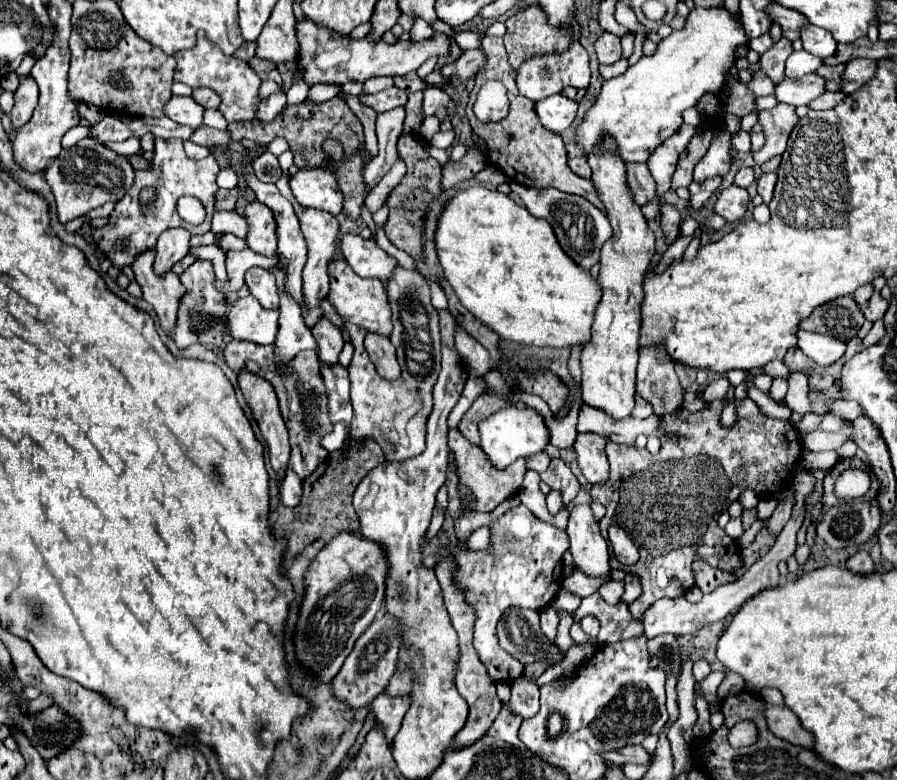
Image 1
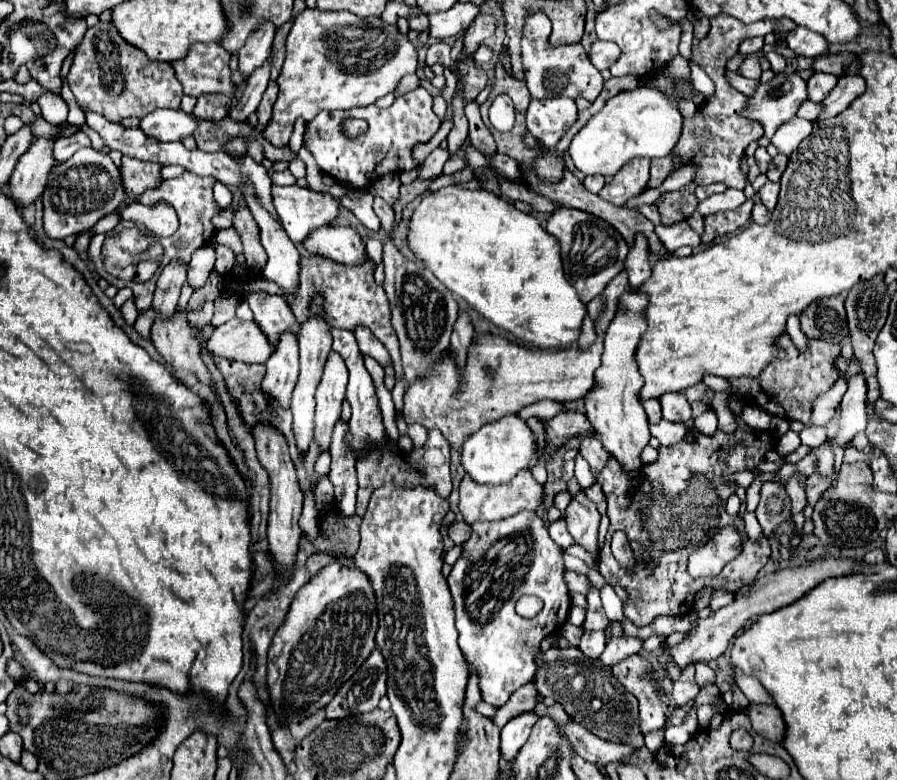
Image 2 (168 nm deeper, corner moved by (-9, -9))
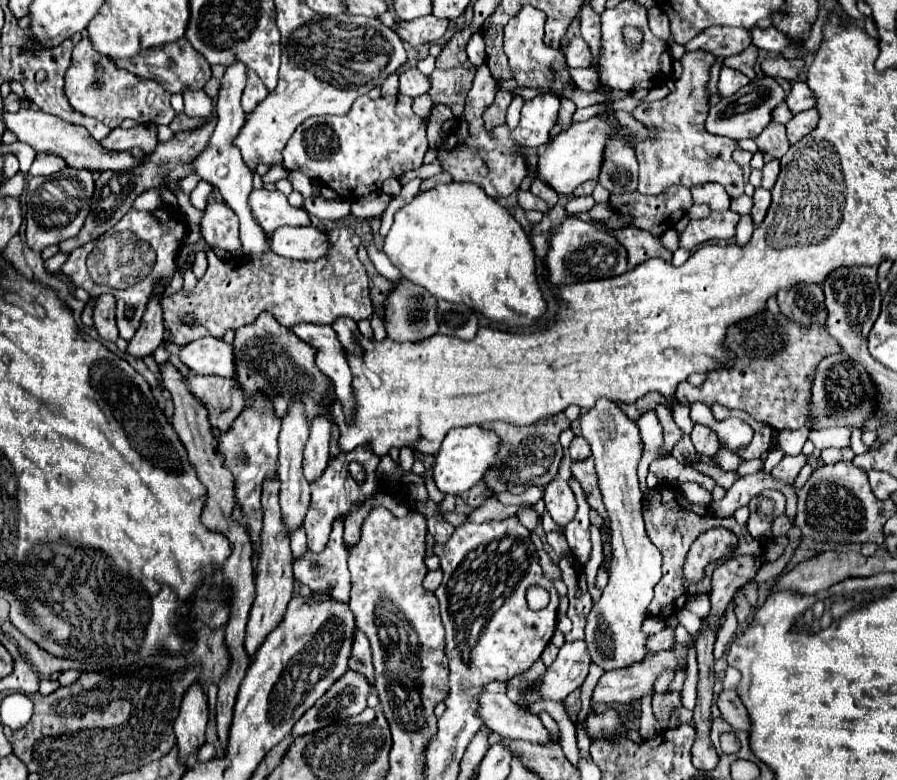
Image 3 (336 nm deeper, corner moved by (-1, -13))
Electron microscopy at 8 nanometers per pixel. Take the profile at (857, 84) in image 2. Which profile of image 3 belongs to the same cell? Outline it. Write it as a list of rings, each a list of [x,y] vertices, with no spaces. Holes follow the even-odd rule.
[[[815,108],[807,110],[807,112],[801,112],[797,116],[793,116],[785,126],[787,126],[787,140],[791,144],[799,142],[803,136],[807,136],[819,122],[819,114]]]

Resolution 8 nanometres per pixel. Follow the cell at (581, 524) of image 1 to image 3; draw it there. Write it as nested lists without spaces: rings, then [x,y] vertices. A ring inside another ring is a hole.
[[[559,478],[551,480],[545,486],[543,502],[545,502],[547,512],[559,526],[567,526],[577,512],[577,500],[575,500],[573,490],[569,488],[565,480],[559,480]]]

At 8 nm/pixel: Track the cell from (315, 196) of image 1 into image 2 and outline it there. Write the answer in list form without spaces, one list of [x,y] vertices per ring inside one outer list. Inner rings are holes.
[[[297,184],[295,186],[273,186],[273,204],[275,204],[275,210],[281,218],[281,224],[287,236],[295,244],[303,242],[303,238],[307,238],[311,230],[331,224],[339,216],[339,210],[341,210],[341,200],[333,198],[329,192],[315,192],[311,188],[301,188]]]

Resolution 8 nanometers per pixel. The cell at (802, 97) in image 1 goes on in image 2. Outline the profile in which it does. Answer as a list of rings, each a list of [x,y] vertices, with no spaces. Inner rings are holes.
[[[777,74],[769,84],[761,84],[751,96],[745,116],[761,122],[764,137],[771,139],[775,130],[797,116],[797,110],[807,102],[807,82],[797,74]]]

